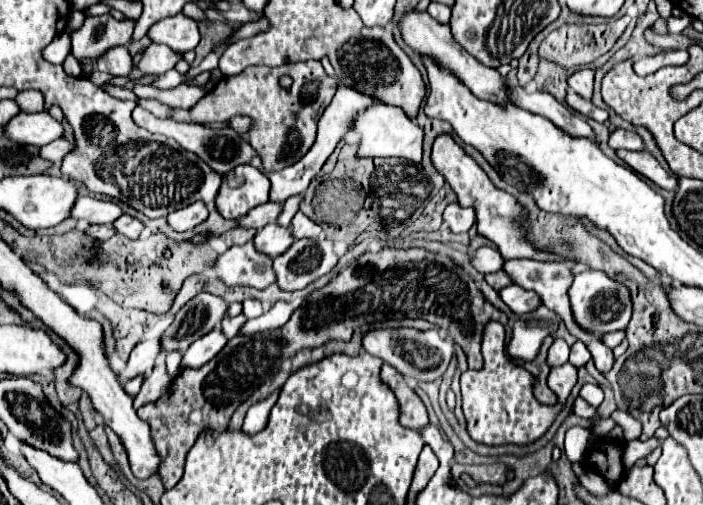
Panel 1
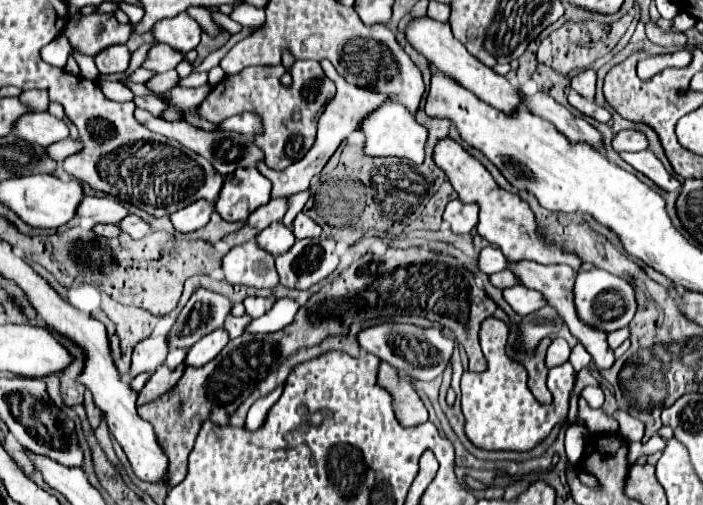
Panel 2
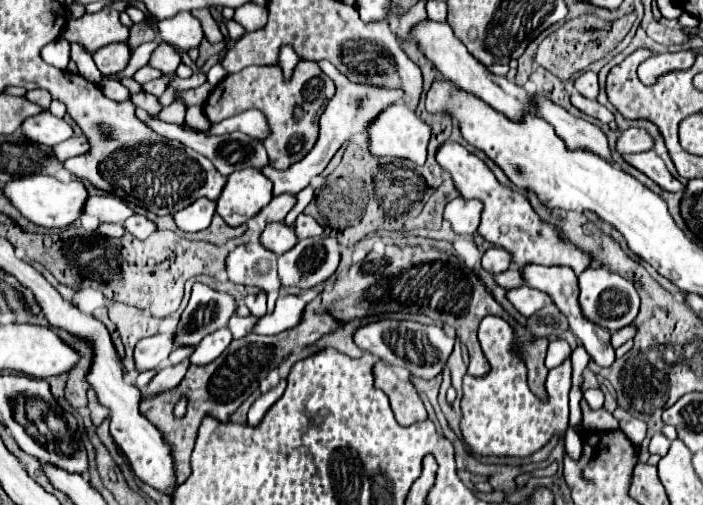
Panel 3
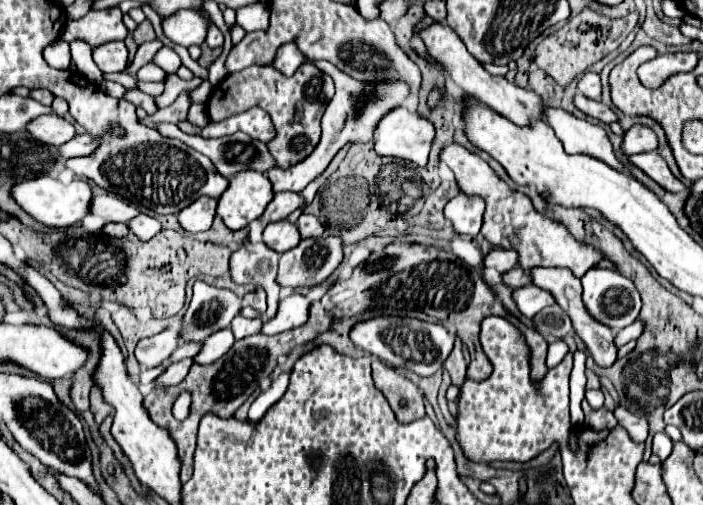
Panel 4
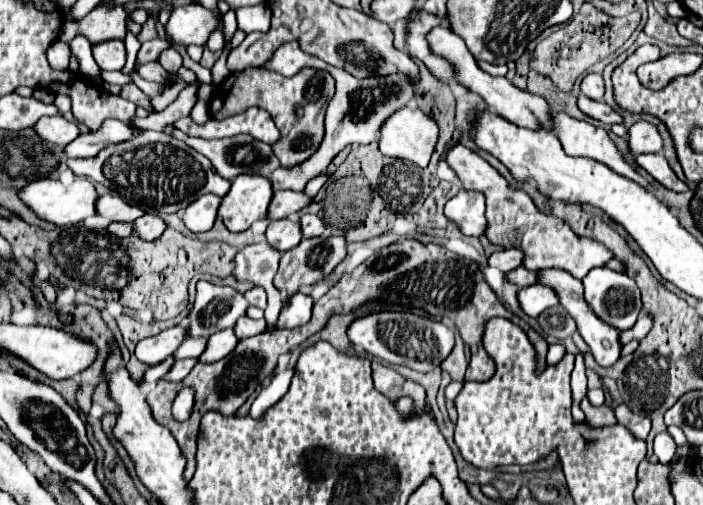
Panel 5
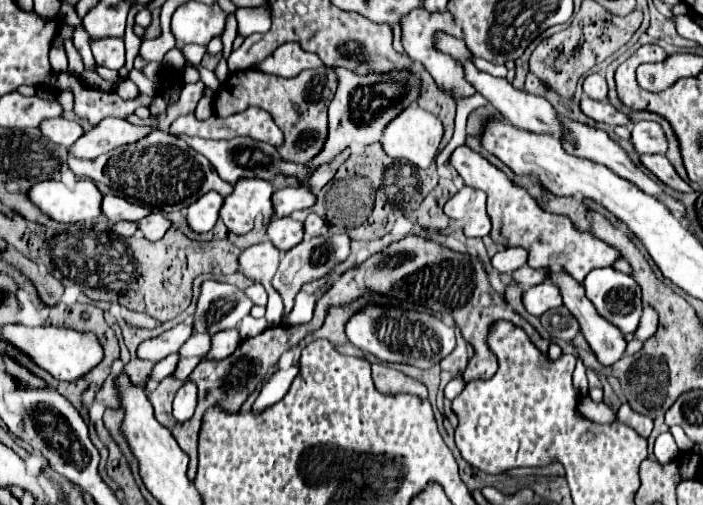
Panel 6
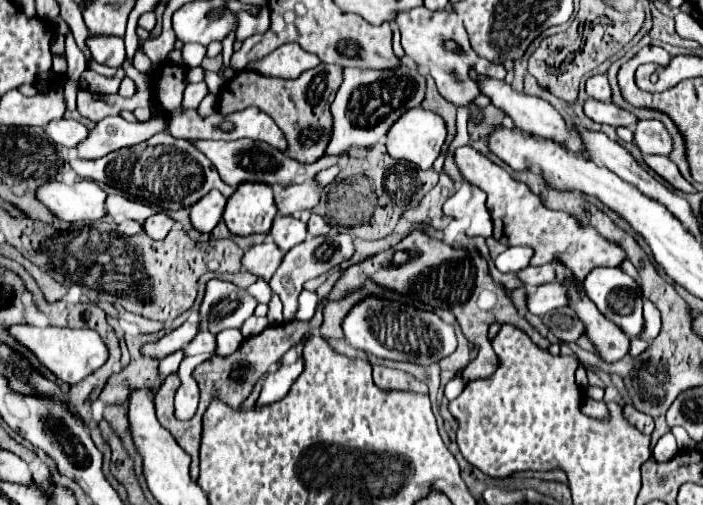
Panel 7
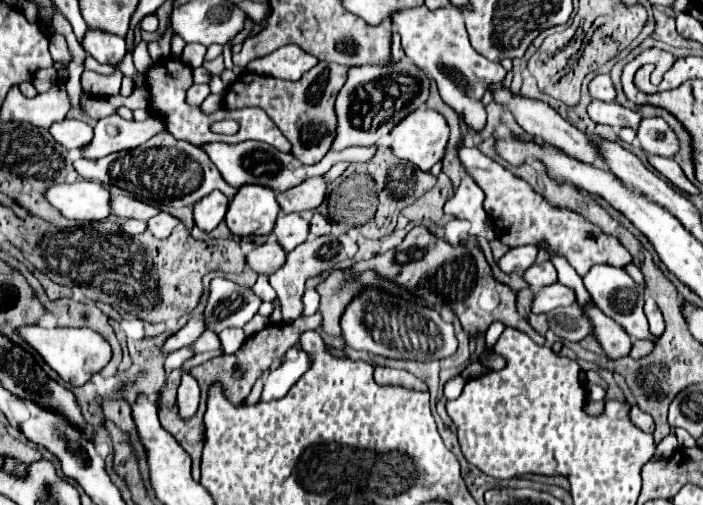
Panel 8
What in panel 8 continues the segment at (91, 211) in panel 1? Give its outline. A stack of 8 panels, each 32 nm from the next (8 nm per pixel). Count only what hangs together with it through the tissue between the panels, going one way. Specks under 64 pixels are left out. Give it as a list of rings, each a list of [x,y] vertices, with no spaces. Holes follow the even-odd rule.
[[[112,186],[110,192],[112,192],[112,214],[116,214],[120,220],[126,220],[126,218],[150,220],[152,216],[160,214],[160,210],[156,206],[138,200],[136,196],[132,196],[126,190]]]

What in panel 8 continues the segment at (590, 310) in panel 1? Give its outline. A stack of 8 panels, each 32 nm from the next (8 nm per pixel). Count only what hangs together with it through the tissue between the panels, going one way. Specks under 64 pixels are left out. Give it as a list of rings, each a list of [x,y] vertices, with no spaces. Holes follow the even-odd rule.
[[[596,264],[594,268],[588,270],[588,274],[582,278],[586,290],[590,292],[590,296],[594,298],[596,306],[610,316],[612,320],[616,320],[620,326],[624,326],[624,330],[638,340],[658,340],[658,336],[652,336],[648,330],[648,322],[644,316],[644,296],[642,296],[642,284],[636,284],[628,272],[624,268],[616,268],[616,266],[608,266],[608,264]]]

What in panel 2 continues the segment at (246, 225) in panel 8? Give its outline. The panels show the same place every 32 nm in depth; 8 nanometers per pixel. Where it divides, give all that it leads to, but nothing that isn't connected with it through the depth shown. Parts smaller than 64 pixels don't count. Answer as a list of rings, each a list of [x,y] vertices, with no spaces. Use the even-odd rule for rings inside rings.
[[[256,168],[236,170],[222,186],[216,200],[216,212],[226,222],[244,222],[250,212],[268,204],[272,184]]]

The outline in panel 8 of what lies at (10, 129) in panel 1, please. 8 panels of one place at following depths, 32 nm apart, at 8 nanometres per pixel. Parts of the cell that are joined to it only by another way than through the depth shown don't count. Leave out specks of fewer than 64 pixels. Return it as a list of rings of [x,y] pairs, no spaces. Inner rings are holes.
[[[62,120],[50,126],[50,134],[68,150],[80,150],[92,142],[94,128],[82,120]]]

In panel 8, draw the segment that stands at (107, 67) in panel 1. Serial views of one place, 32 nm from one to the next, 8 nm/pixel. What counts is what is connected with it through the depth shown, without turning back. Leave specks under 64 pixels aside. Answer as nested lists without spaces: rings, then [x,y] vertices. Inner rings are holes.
[[[88,28],[88,32],[82,38],[82,48],[86,50],[86,54],[94,56],[102,64],[110,62],[112,66],[116,66],[124,58],[126,54],[124,44],[126,44],[124,38],[112,36],[110,32],[104,30],[92,30],[92,28]]]

